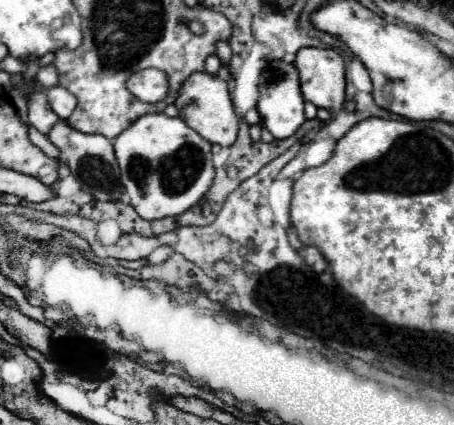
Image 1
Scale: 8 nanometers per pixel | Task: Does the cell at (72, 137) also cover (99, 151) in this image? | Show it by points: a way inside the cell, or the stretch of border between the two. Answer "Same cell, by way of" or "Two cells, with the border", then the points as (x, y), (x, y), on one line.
Same cell, by way of (86, 144)

